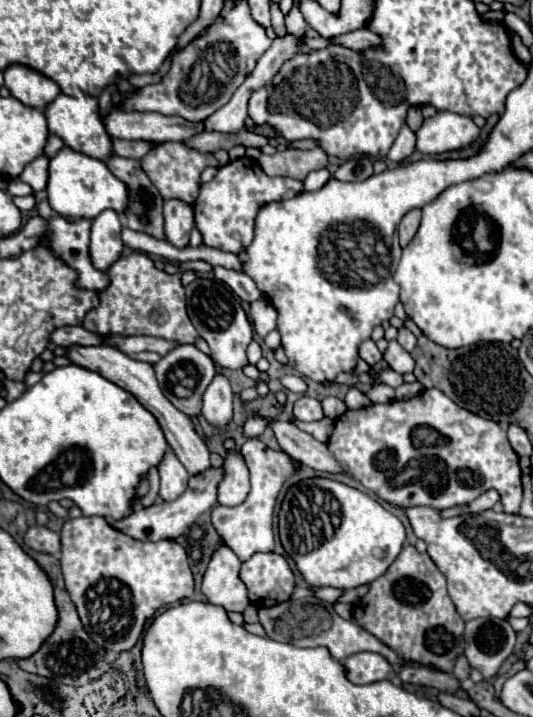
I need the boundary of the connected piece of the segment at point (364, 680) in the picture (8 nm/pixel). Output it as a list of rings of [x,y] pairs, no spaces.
[[[358,652],[344,660],[348,678],[354,684],[372,684],[380,680],[396,680],[396,668],[380,654]]]

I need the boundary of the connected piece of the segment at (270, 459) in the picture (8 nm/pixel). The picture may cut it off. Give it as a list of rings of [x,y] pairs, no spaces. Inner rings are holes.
[[[250,438],[242,446],[242,456],[244,456],[244,460],[248,464],[248,470],[250,470],[252,490],[250,490],[246,502],[240,504],[240,506],[234,506],[234,508],[218,506],[218,508],[214,508],[212,524],[220,532],[224,542],[236,552],[236,556],[242,562],[246,562],[246,560],[250,560],[250,556],[254,552],[270,552],[274,548],[274,534],[272,534],[274,502],[276,502],[280,486],[284,484],[286,478],[290,478],[294,474],[296,468],[292,466],[292,460],[286,452],[274,452],[274,450],[266,448],[256,438]]]

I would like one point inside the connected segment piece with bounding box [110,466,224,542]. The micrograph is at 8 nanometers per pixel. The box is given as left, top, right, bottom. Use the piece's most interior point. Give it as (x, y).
(170, 520)

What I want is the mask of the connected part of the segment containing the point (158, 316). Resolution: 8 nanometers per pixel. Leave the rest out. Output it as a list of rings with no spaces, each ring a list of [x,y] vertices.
[[[132,252],[128,256],[122,256],[116,264],[110,266],[108,270],[110,284],[102,292],[98,292],[100,304],[86,314],[82,326],[94,334],[156,336],[170,342],[194,344],[198,334],[186,314],[186,306],[182,302],[182,284],[180,284],[180,276],[188,270],[210,272],[212,264],[204,260],[180,262],[178,272],[170,276],[154,268],[152,258],[142,252]]]

